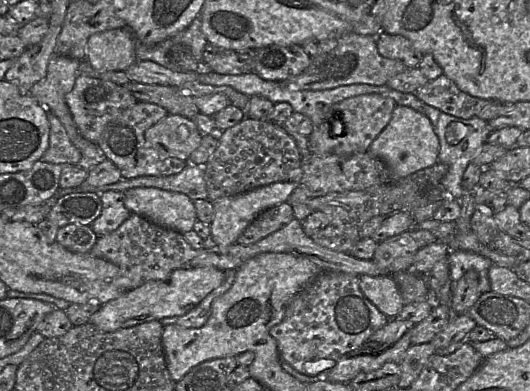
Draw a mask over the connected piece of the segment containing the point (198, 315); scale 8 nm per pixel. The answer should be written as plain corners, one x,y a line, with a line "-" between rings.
225,270
225,279
220,286
211,291
189,312
181,316
167,317
159,320
163,326
176,324
186,328
202,327
210,317
213,301
224,294
233,285
236,278
236,270

